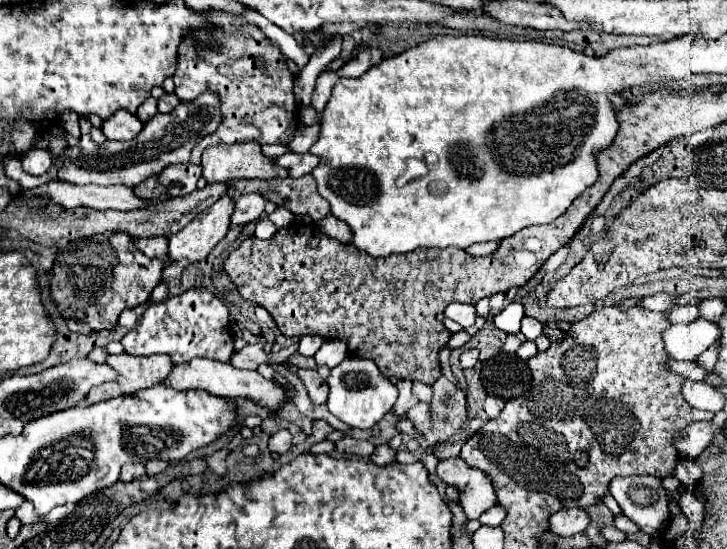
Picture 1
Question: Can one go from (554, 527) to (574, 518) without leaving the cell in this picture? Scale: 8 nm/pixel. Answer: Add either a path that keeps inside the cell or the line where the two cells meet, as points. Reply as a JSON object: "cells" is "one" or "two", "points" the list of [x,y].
{"cells":"one","points":[[566,528]]}

